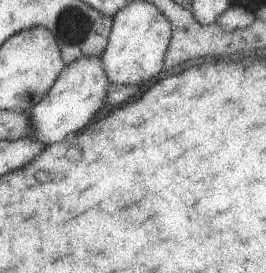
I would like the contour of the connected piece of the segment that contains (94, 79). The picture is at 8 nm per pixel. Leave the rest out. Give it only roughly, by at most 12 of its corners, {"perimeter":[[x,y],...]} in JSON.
{"perimeter":[[101,58],[68,62],[27,112],[44,146],[81,130],[111,83]]}

